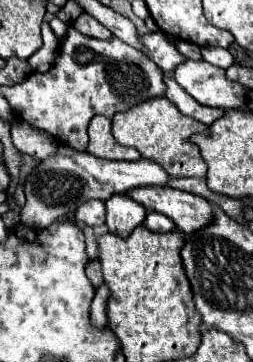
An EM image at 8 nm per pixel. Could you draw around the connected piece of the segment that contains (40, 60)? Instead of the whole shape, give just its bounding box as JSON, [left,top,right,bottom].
[28,21,58,71]

